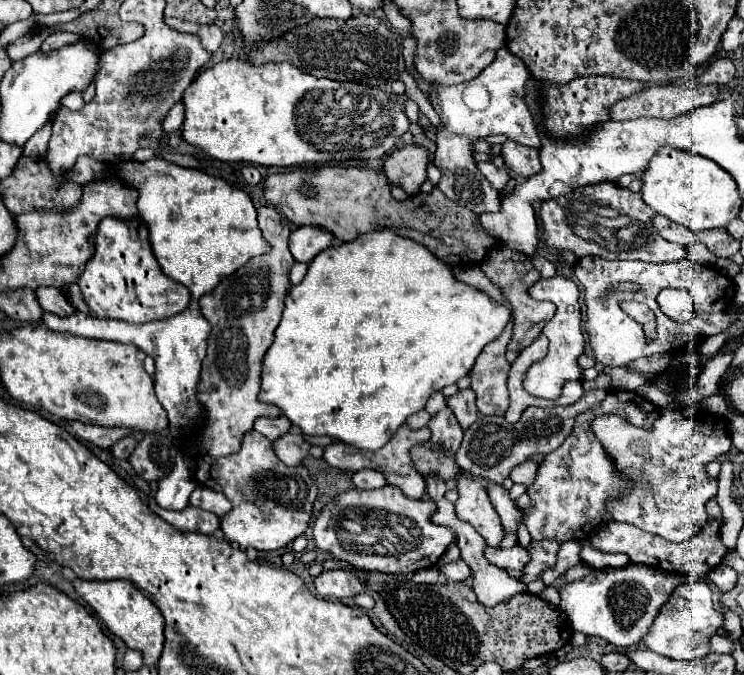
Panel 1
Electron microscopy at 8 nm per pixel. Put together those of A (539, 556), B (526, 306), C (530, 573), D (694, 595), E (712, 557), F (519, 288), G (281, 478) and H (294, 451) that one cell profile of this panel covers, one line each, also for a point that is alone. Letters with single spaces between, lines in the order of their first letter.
A C
B F
D
E
G
H

